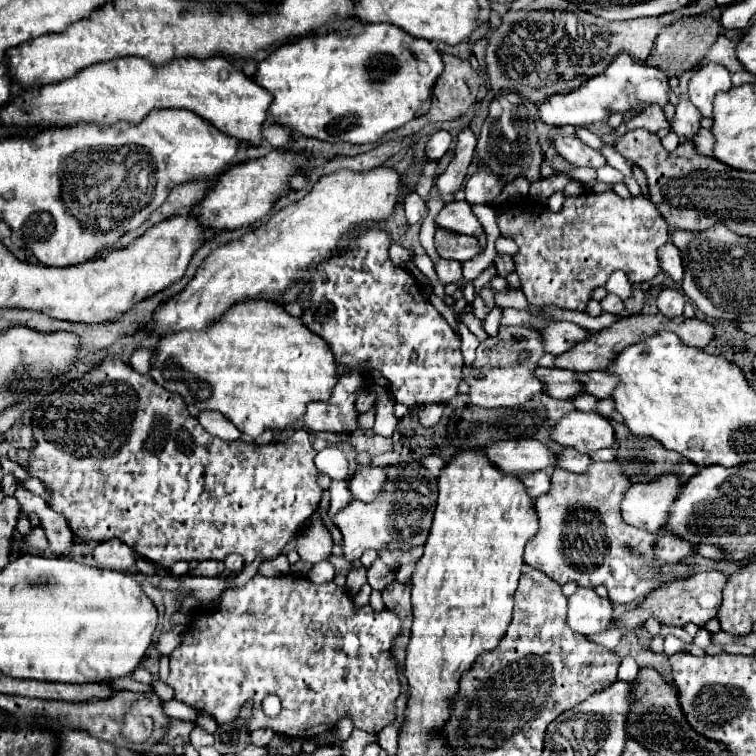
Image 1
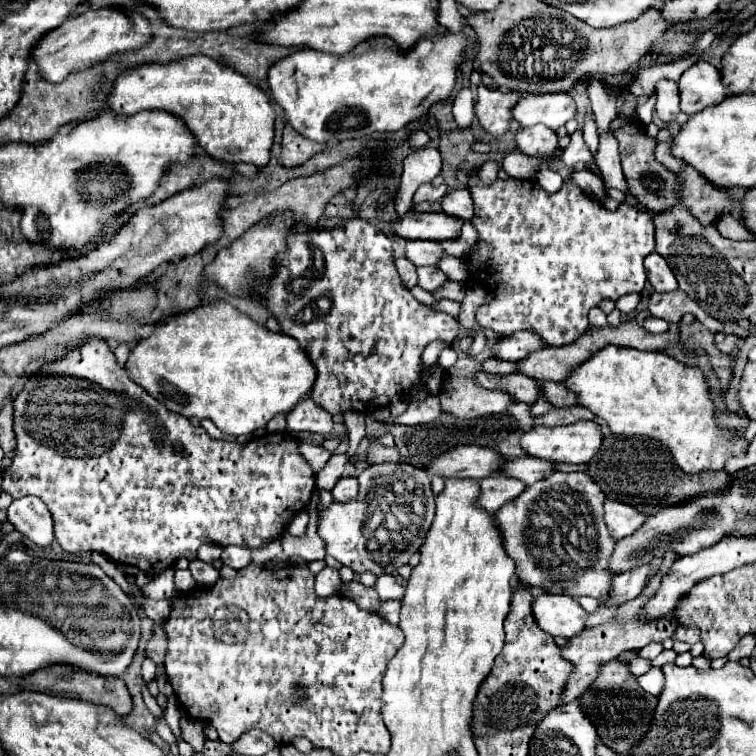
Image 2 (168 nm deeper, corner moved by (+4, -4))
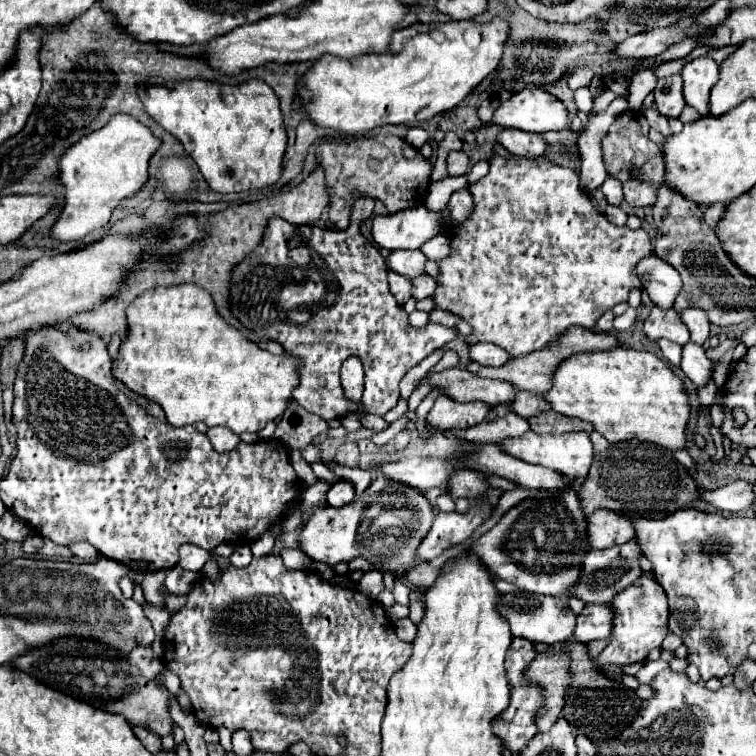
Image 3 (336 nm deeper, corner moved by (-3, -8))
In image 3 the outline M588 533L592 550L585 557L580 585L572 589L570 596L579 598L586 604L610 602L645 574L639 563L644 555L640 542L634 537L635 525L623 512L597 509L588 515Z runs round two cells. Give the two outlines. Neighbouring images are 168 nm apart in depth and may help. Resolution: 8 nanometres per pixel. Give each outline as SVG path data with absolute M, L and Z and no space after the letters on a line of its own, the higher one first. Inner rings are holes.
M597 509L588 515L589 545L592 549L608 549L634 538L635 525L623 512Z
M636 537L625 544L614 545L608 549L592 549L588 553L588 557L585 557L584 575L581 575L580 585L576 589L572 589L570 596L579 598L586 604L610 602L613 597L643 577L645 573L639 563L643 556L640 542L637 541Z

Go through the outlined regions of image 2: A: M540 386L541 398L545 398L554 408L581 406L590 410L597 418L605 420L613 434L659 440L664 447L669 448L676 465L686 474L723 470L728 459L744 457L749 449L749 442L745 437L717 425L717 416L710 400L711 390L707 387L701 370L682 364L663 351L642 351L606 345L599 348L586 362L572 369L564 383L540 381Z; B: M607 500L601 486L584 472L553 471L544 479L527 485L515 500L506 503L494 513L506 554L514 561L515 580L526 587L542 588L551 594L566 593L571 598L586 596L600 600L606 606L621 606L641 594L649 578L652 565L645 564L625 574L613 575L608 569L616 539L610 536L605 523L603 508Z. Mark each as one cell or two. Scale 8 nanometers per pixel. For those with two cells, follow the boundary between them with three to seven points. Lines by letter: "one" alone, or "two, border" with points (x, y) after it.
A: two, border (563, 385), (576, 397), (576, 404)
B: two, border (613, 575), (609, 585), (610, 595), (606, 600), (601, 601)

